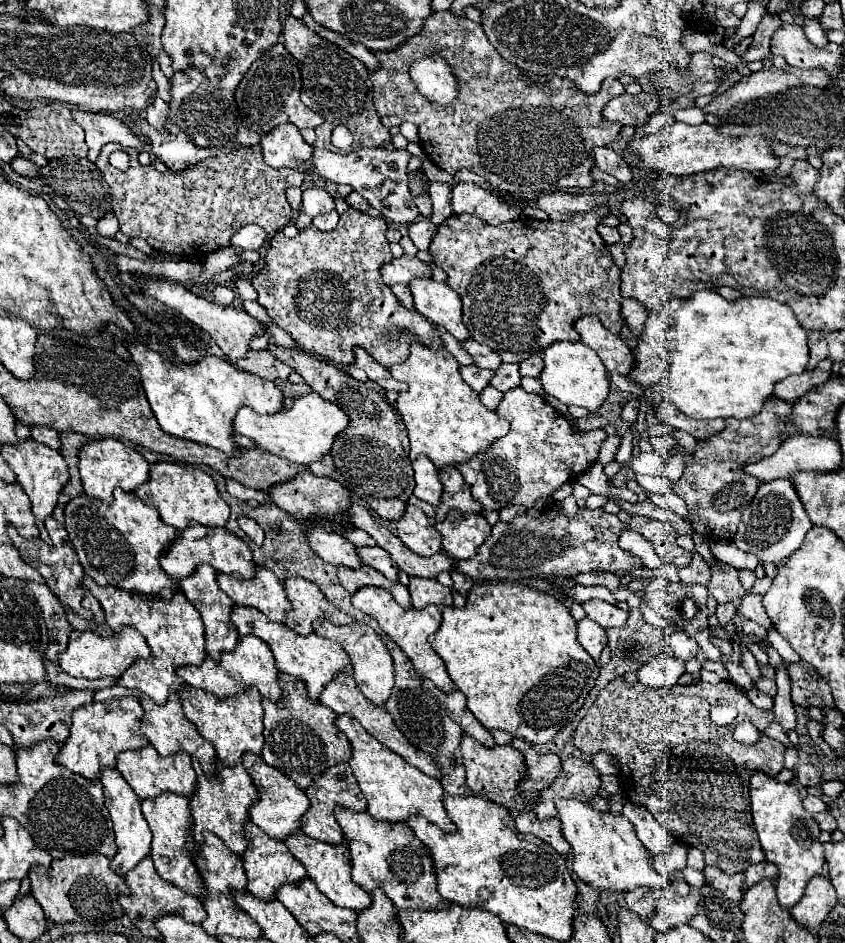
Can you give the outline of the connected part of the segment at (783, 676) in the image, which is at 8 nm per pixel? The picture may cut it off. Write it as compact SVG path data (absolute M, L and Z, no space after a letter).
M783 662L781 666L775 668L777 670L777 696L775 696L775 706L773 706L773 714L775 720L783 726L783 730L791 730L795 728L795 710L793 710L793 702L789 696L789 674L787 674L787 662Z

